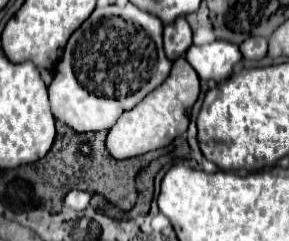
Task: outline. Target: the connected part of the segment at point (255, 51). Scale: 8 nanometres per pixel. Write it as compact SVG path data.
M248 38L240 44L240 52L246 60L260 60L266 56L268 42L264 38Z

